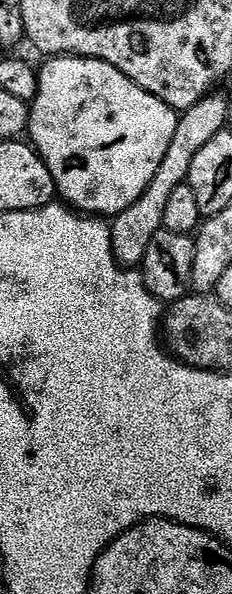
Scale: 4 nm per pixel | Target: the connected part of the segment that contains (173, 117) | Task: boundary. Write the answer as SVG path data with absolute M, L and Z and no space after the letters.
M58 55L45 63L48 64L44 68L39 68L36 98L28 112L27 138L50 169L57 196L71 210L89 217L114 217L134 205L146 191L146 185L150 185L154 173L158 173L158 165L162 165L162 157L170 149L174 129L178 129L178 112L134 85L130 77L106 61Z

